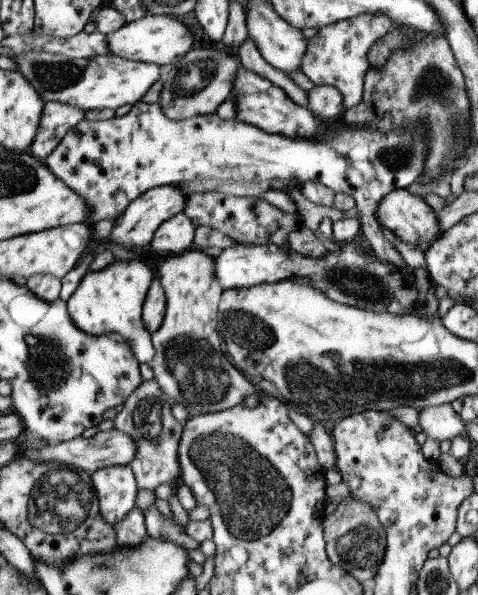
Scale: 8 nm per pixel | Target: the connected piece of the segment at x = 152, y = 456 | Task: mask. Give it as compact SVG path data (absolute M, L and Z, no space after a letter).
M152 379L152 381L143 382L138 389L126 399L126 402L121 406L122 411L120 411L113 420L115 429L128 435L137 446L135 457L128 465L134 473L139 490L155 492L160 485L165 484L175 488L180 483L181 470L178 453L183 433L183 425L173 417L170 406L168 398L163 395L157 382Z

